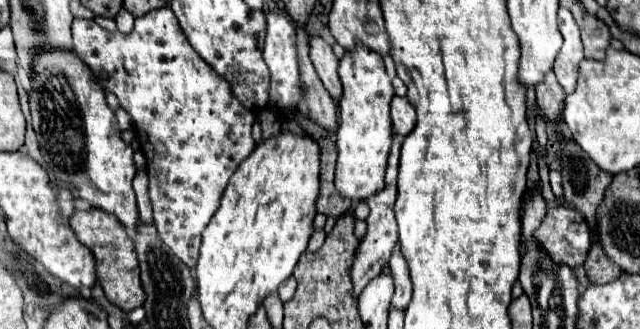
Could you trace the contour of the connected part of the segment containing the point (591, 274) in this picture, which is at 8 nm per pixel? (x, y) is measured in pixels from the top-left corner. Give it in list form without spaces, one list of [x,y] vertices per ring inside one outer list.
[[[596,241],[584,261],[584,269],[586,269],[586,275],[588,275],[588,281],[594,283],[594,285],[604,285],[604,283],[610,283],[614,281],[616,277],[620,277],[620,267],[616,267],[608,257],[606,253],[602,251],[600,243]]]

